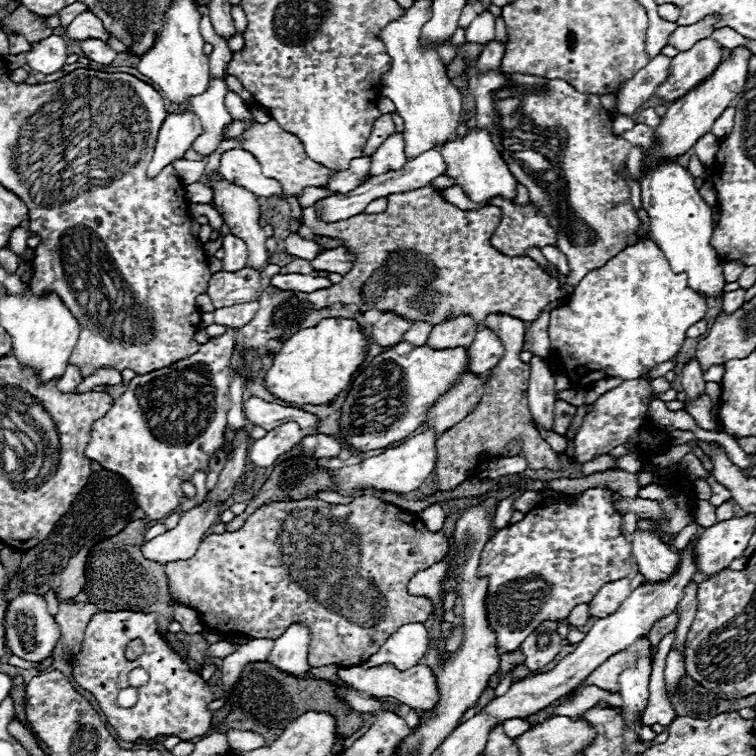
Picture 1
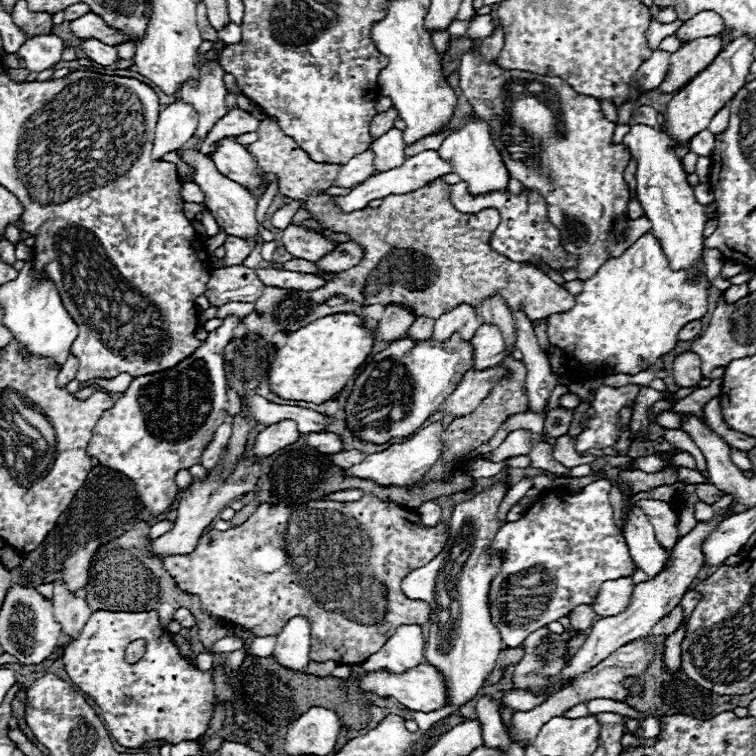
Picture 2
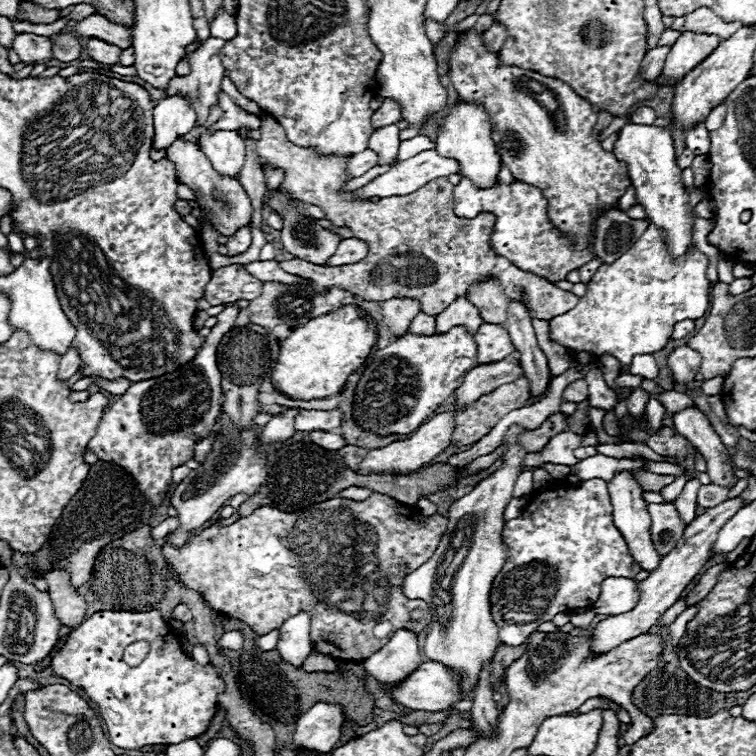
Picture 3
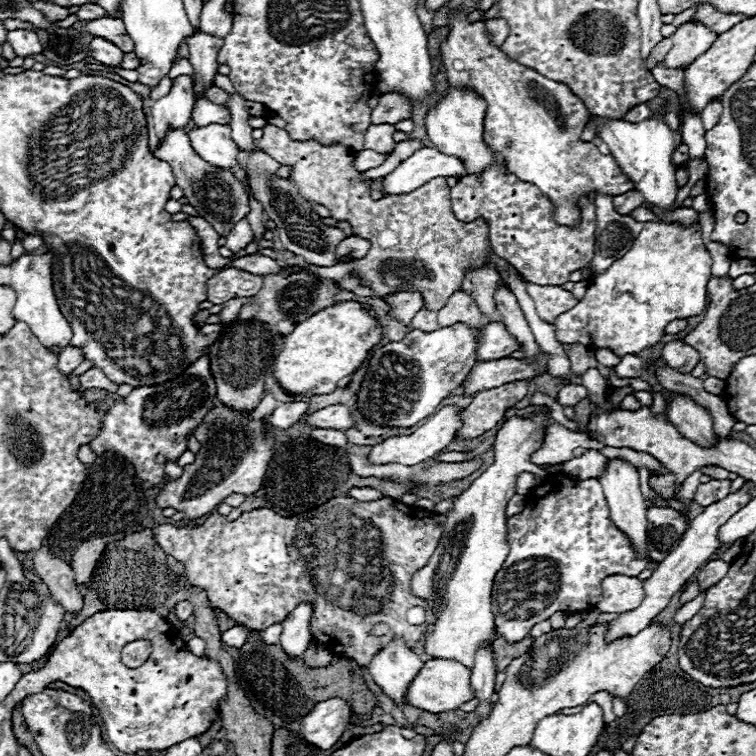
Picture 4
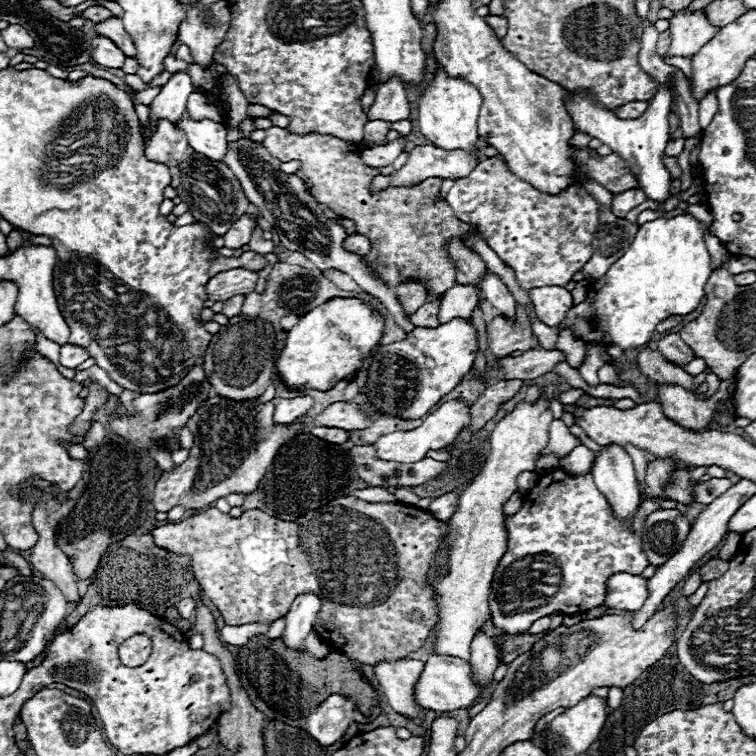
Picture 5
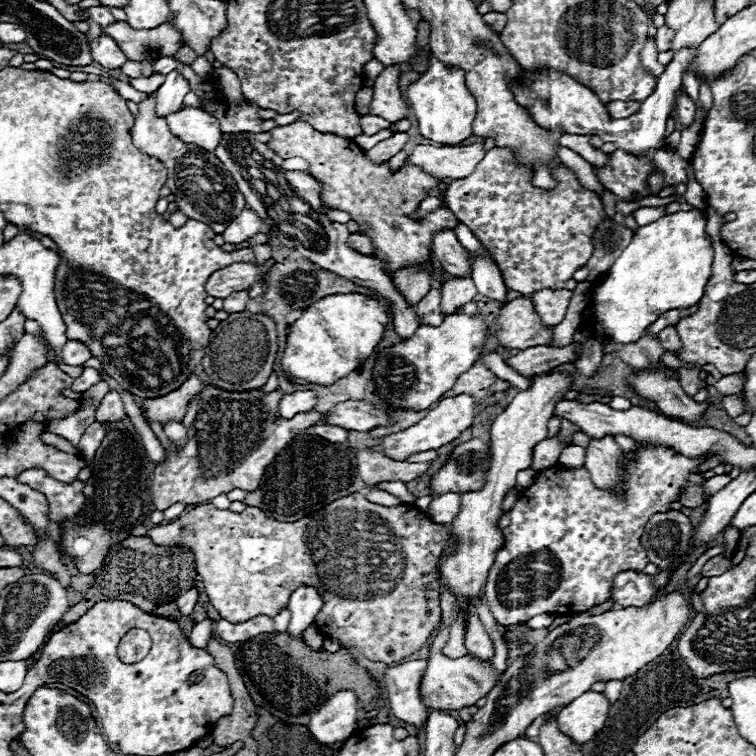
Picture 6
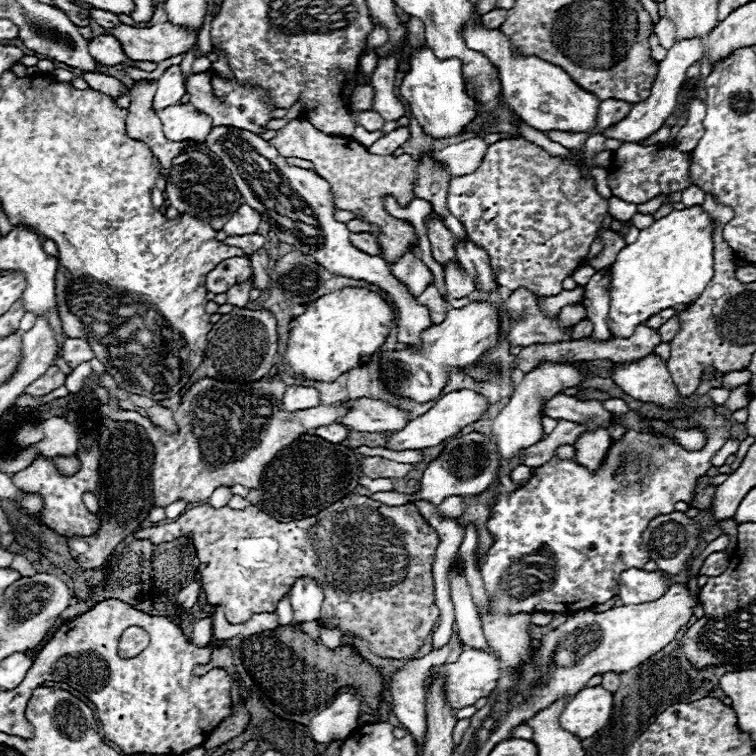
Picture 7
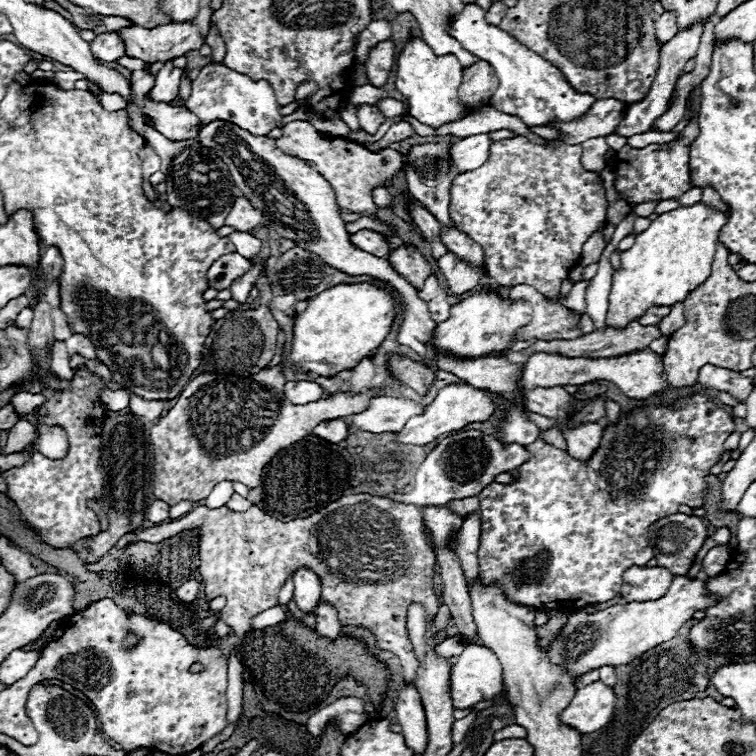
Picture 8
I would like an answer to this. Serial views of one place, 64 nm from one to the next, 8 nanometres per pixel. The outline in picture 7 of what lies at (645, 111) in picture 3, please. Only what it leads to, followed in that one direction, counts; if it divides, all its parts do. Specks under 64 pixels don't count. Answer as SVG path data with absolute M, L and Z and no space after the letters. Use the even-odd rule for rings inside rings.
M616 98L604 100L604 102L600 104L598 126L596 126L596 130L592 130L592 132L588 132L588 134L598 134L598 132L602 132L604 128L608 128L608 126L620 122L624 116L630 114L630 108L632 108L632 106L634 106L634 104L628 104L628 102L616 100Z

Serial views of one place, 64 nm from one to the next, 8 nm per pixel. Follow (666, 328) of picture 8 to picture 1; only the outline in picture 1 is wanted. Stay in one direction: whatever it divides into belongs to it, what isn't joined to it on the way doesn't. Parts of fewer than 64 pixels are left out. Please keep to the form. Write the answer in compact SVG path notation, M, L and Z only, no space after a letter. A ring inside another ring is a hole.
M692 360L692 362L688 362L688 364L682 368L682 372L680 372L680 382L682 382L682 388L684 388L686 396L688 396L688 400L694 400L694 398L698 398L698 396L704 394L706 382L704 382L702 374L704 374L704 372L702 372L698 360Z

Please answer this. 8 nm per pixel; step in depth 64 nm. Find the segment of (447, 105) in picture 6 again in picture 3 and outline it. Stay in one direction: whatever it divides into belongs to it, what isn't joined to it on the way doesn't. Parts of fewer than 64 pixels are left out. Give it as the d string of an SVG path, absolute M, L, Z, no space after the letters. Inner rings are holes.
M462 102L458 106L452 106L444 120L446 122L442 124L442 130L436 138L436 150L440 156L454 158L460 164L460 176L472 180L476 188L492 188L498 182L500 156L496 152L496 144L492 142L490 120L484 108Z

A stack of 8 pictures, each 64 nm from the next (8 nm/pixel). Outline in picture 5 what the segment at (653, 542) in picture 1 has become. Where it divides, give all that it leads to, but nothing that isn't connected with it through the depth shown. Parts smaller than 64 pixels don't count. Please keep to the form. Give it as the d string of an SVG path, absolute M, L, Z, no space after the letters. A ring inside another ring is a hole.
M608 446L608 452L598 452L592 476L618 520L626 520L636 514L640 506L640 492L634 464L624 448Z

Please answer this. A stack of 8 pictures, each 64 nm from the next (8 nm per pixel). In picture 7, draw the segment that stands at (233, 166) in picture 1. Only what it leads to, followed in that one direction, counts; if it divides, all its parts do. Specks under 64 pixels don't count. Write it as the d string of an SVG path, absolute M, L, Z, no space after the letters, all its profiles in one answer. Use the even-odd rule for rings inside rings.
M178 104L172 108L164 108L164 112L160 110L154 112L156 116L160 116L168 140L176 140L176 142L184 142L184 140L206 142L214 126L212 118L196 110L192 104Z

